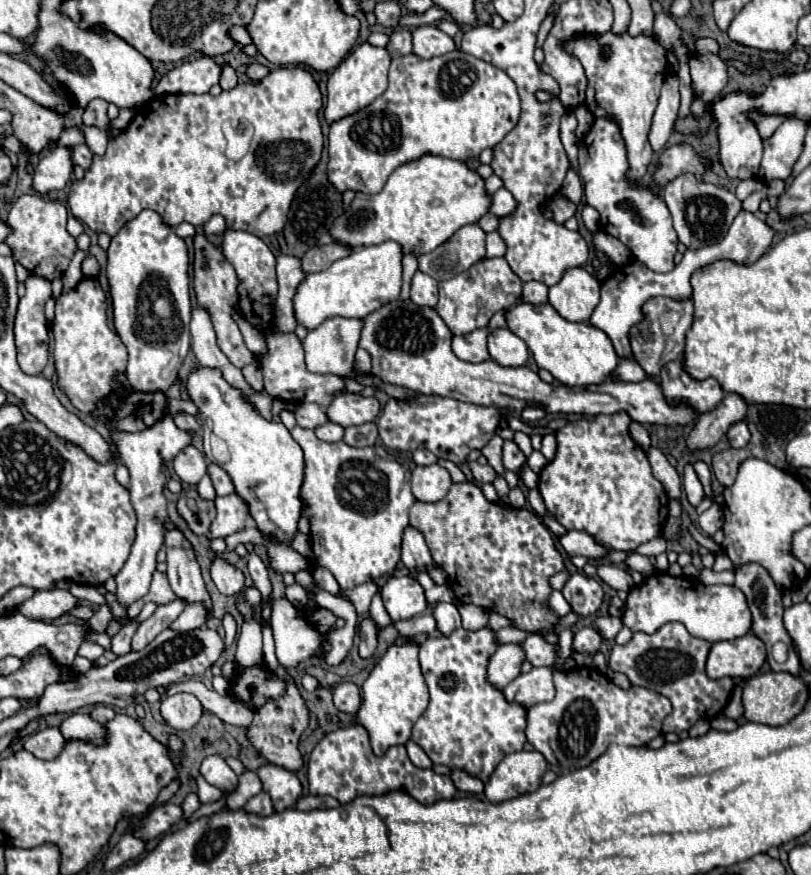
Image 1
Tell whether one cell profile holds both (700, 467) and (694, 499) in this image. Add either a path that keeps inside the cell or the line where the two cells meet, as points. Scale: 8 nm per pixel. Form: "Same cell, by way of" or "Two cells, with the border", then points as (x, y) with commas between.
Two cells, with the border (694, 464), (695, 471), (697, 472), (697, 475), (699, 476), (701, 483), (703, 484), (707, 497)

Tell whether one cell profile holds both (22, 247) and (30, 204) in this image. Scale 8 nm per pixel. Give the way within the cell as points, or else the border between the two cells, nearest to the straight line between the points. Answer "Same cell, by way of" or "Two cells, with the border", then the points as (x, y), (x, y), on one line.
Same cell, by way of (25, 218)

